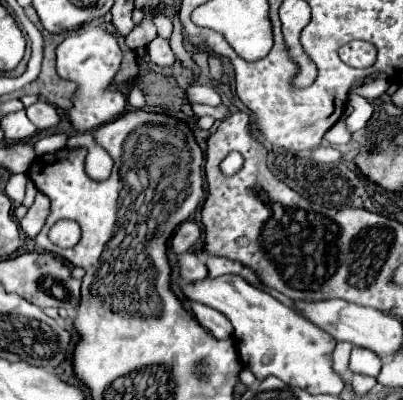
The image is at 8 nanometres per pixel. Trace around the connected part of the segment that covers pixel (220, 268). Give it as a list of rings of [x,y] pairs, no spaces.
[[[204,251],[204,255],[206,255],[206,267],[208,267],[208,275],[210,277],[220,277],[220,275],[226,275],[226,273],[234,273],[234,275],[244,277],[254,287],[256,287],[256,281],[258,281],[258,287],[264,285],[260,279],[256,279],[256,273],[250,267],[246,267],[246,265],[242,265],[238,261],[230,261],[226,257],[208,255],[208,251]]]

